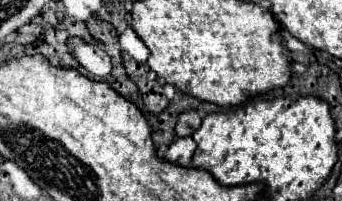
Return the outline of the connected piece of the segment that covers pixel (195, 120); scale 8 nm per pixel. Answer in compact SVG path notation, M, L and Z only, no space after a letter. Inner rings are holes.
M187 110L177 118L177 126L175 126L175 134L177 136L191 136L197 126L201 126L201 116L195 110Z

